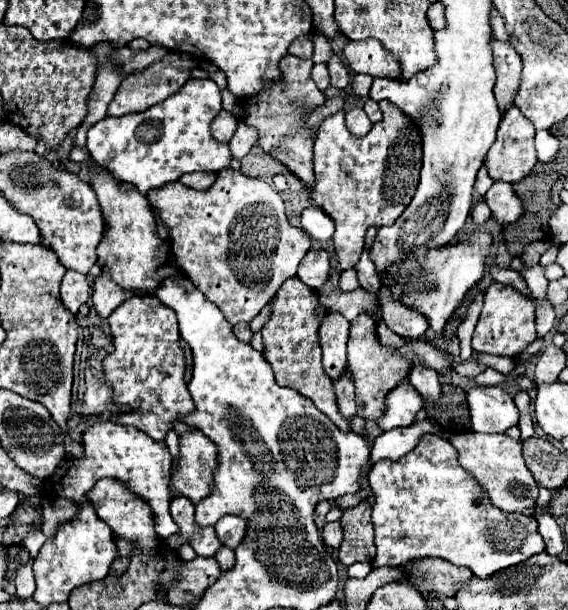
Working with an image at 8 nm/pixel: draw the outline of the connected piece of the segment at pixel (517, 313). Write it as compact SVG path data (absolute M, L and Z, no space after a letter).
M494 282L484 294L484 306L472 336L472 348L476 352L514 358L536 338L538 336L534 328L534 304L528 298L524 298L520 292L516 292L514 288Z

